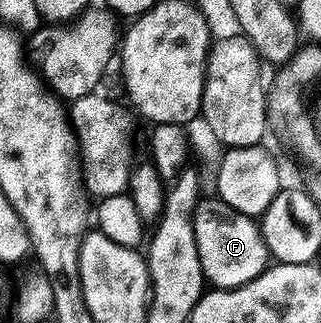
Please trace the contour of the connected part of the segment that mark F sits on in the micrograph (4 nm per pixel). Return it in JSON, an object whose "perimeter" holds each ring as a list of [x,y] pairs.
{"perimeter":[[[197,200],[191,215],[198,259],[202,263],[205,278],[218,289],[236,289],[240,285],[250,283],[270,265],[268,249],[260,238],[257,222],[224,201],[204,200]]]}

